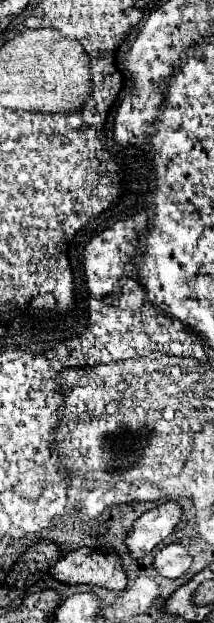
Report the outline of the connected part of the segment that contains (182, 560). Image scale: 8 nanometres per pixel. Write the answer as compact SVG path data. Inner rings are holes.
M169 544L163 546L155 558L153 558L153 568L165 576L165 578L179 578L187 568L191 566L191 556L189 552L179 546L179 544Z

